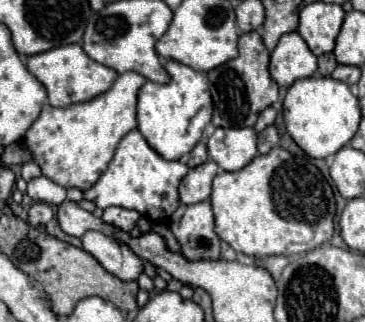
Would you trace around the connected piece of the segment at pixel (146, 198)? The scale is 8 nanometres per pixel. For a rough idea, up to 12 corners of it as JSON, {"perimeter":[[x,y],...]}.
{"perimeter":[[131,130],[83,192],[165,222],[189,172]]}

